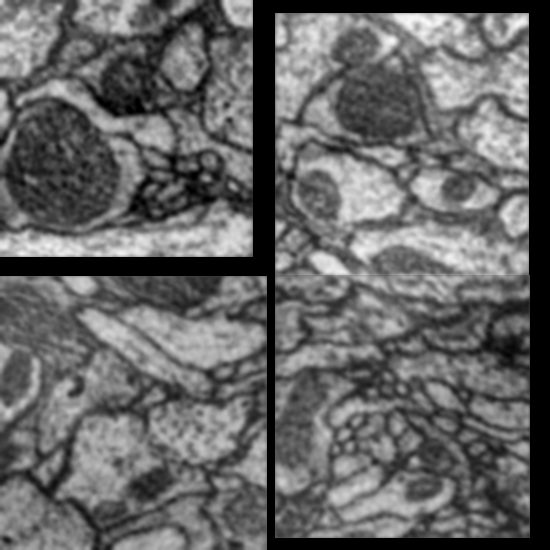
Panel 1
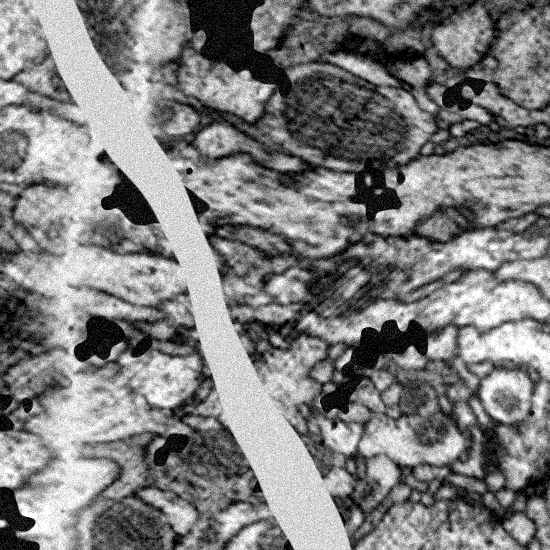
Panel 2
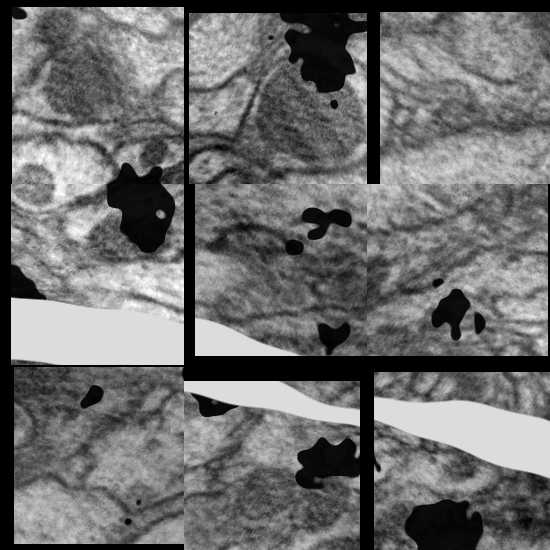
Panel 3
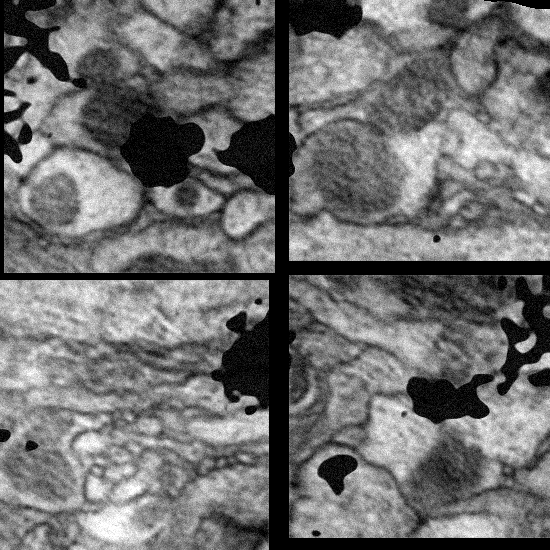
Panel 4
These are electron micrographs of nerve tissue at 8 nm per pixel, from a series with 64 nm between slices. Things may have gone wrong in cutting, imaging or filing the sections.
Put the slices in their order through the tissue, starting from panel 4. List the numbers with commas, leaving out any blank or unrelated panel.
4, 1, 3, 2

